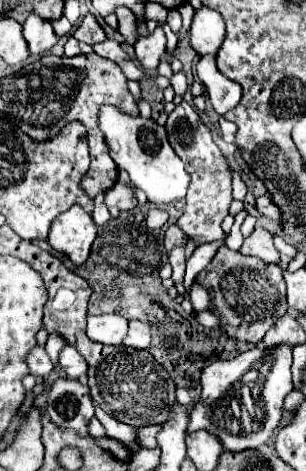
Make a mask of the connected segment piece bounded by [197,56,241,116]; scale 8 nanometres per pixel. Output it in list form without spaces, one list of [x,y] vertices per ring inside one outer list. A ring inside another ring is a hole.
[[[201,56],[197,64],[197,74],[207,90],[207,96],[213,104],[214,110],[223,116],[226,112],[233,109],[241,100],[241,86],[229,78],[225,78],[217,64],[215,56]]]

